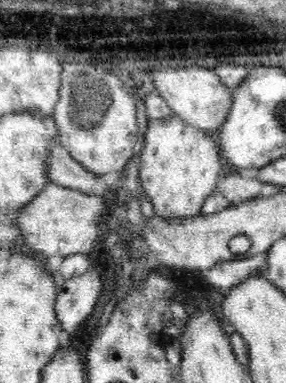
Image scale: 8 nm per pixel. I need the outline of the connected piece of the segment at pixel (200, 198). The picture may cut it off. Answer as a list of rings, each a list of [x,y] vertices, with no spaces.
[[[173,113],[162,120],[148,118],[143,133],[139,179],[142,189],[154,205],[156,215],[164,219],[182,219],[201,215],[203,201],[211,196],[221,177],[222,152],[218,144],[201,128],[186,124]]]

